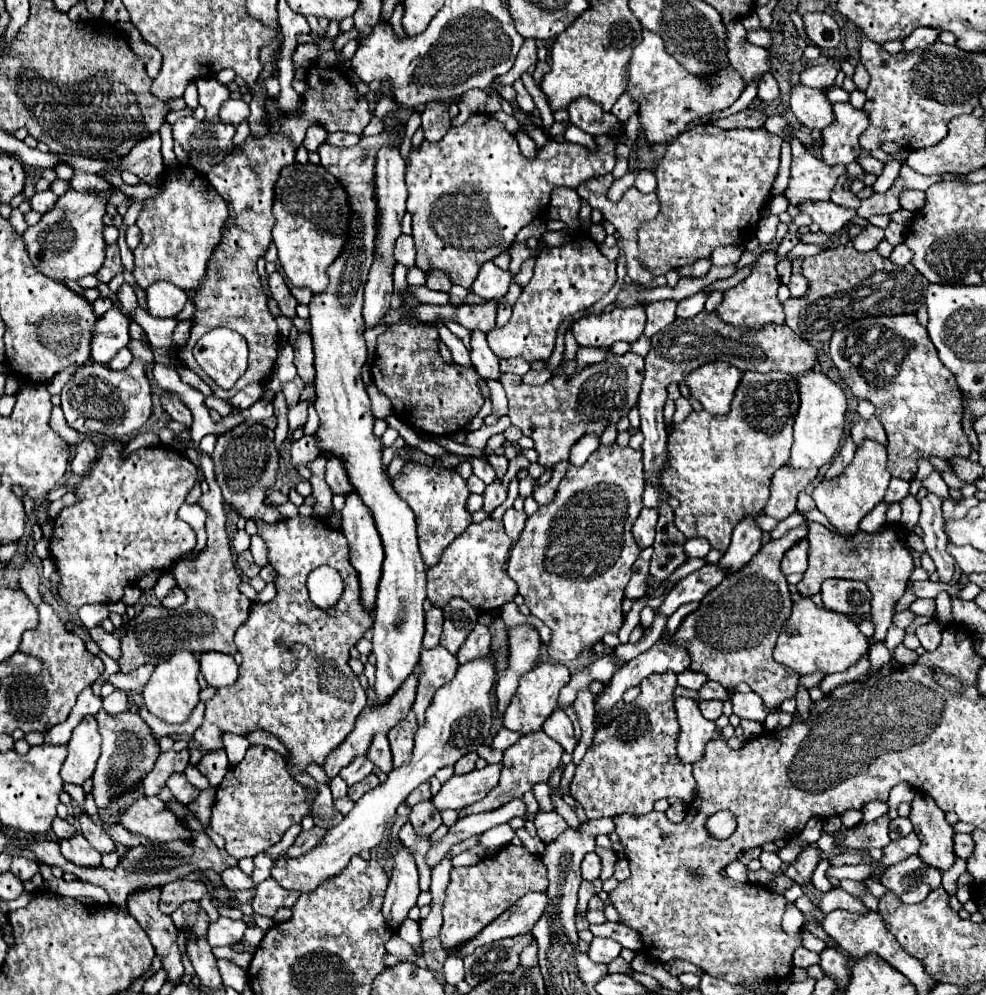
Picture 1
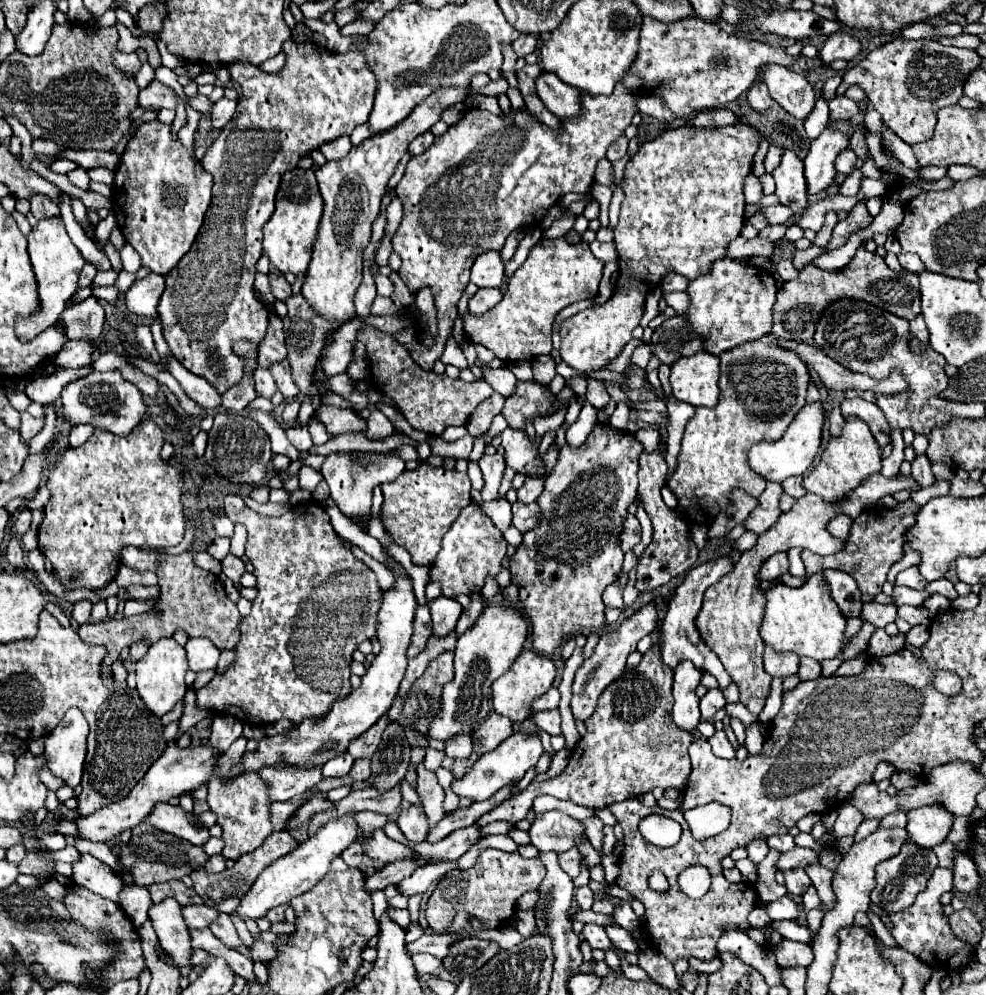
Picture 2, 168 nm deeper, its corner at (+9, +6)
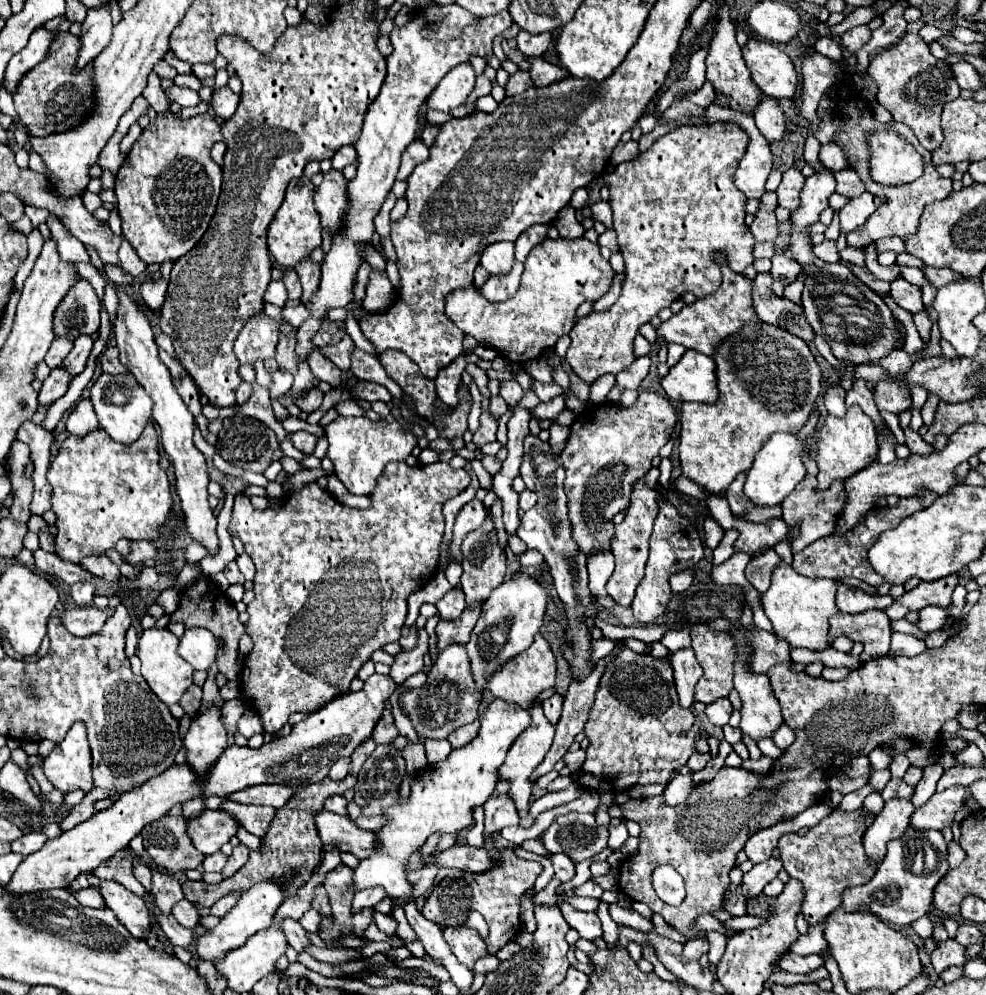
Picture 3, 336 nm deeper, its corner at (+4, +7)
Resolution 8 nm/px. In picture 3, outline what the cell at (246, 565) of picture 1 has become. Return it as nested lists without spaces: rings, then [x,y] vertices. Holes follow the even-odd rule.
[[[229,562],[229,564],[227,564],[227,568],[225,568],[223,572],[225,572],[225,576],[227,576],[229,584],[243,584],[243,582],[245,582],[245,578],[243,578],[243,574],[239,572],[239,568],[237,568],[237,564],[235,564],[235,562]]]

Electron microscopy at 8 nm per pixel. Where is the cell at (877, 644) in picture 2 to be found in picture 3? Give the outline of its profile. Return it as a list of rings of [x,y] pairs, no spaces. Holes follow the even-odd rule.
[[[927,606],[919,612],[919,620],[915,622],[915,626],[927,636],[935,630],[941,630],[945,626],[947,620],[947,610],[945,608],[937,608],[937,606]]]

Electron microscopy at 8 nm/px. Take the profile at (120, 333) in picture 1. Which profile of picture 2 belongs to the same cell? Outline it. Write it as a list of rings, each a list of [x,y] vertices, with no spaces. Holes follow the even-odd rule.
[[[66,341],[62,351],[54,355],[54,365],[58,369],[78,369],[92,363],[94,343],[90,341]]]

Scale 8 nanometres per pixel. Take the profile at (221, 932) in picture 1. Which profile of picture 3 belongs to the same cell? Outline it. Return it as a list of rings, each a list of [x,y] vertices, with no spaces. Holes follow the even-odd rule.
[[[179,900],[173,908],[173,916],[177,918],[179,924],[183,924],[185,928],[197,928],[199,924],[199,912],[195,908],[195,904],[191,904],[189,900]]]

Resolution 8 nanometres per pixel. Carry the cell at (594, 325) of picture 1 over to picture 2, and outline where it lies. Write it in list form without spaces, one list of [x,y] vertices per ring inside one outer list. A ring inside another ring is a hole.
[[[740,123],[722,129],[678,127],[676,131],[666,131],[638,149],[624,171],[624,201],[620,221],[614,229],[614,243],[618,249],[618,281],[614,295],[604,305],[588,307],[560,323],[560,357],[564,363],[582,373],[608,369],[632,339],[632,331],[640,325],[646,295],[660,285],[666,273],[678,273],[694,281],[694,277],[710,273],[710,265],[718,257],[726,257],[730,241],[734,241],[744,227],[746,203],[742,183],[752,171],[752,157],[756,151],[758,131]]]

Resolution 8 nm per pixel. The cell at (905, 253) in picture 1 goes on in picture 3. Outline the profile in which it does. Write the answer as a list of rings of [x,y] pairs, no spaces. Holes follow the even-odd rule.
[[[923,266],[921,270],[923,270],[923,274],[927,276],[927,280],[929,280],[933,286],[943,286],[943,284],[947,284],[947,282],[951,282],[951,280],[957,280],[957,278],[961,278],[961,276],[955,276],[955,272],[947,270],[947,268]]]

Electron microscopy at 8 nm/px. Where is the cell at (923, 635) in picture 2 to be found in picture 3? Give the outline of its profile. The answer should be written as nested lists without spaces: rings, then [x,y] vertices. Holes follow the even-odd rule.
[[[893,636],[889,656],[913,656],[925,652],[925,642],[913,636]]]

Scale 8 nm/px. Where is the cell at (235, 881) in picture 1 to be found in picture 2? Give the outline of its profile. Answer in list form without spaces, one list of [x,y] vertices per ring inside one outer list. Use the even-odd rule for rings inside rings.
[[[212,855],[212,857],[206,861],[204,869],[206,869],[206,873],[220,873],[220,871],[226,869],[226,859],[224,859],[222,855]]]

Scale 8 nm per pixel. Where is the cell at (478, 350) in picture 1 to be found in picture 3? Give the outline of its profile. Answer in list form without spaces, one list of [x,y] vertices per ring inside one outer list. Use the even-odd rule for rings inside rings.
[[[505,380],[505,382],[501,382],[501,392],[499,392],[501,396],[503,396],[503,400],[513,408],[513,406],[517,406],[519,404],[519,400],[523,398],[523,390],[521,390],[521,386],[517,384],[517,380]]]

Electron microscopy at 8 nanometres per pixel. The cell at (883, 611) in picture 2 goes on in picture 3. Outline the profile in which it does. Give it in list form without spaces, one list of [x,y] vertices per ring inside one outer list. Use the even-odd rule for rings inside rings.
[[[873,608],[873,610],[865,610],[859,614],[843,614],[839,612],[839,616],[831,618],[831,638],[837,636],[847,636],[853,642],[861,642],[865,646],[865,650],[861,652],[861,662],[879,658],[879,656],[887,656],[889,652],[889,642],[891,642],[891,620],[885,614],[885,610]]]

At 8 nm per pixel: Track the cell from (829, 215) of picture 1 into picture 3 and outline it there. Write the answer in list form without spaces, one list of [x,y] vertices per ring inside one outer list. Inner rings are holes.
[[[823,240],[821,244],[815,244],[813,246],[813,252],[823,262],[841,262],[839,250],[837,250],[837,246],[835,246],[833,240]]]

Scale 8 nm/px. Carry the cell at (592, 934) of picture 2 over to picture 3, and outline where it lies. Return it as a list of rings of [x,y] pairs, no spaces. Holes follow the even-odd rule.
[[[561,902],[559,908],[561,908],[565,920],[569,922],[569,926],[575,928],[581,938],[585,938],[585,940],[595,940],[595,938],[601,938],[601,936],[603,936],[601,920],[597,918],[595,912],[579,912],[579,910],[575,910],[569,902]]]

